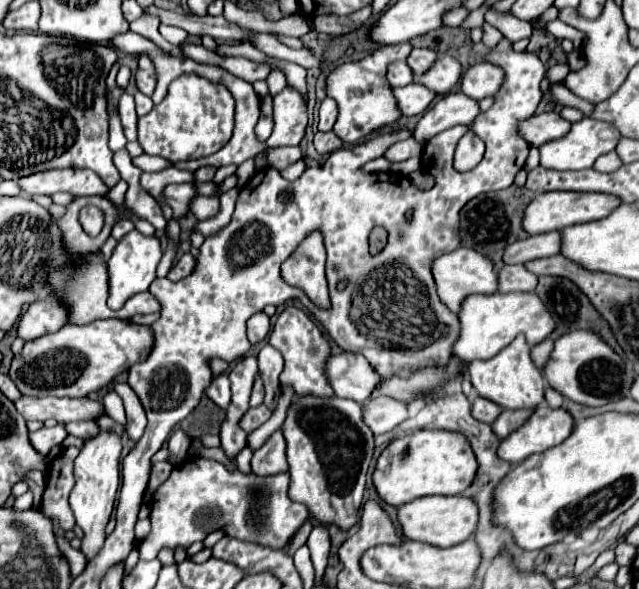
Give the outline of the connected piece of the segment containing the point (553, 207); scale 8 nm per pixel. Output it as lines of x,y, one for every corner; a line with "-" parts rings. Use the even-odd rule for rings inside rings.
544,192
536,194
530,206
526,206
522,216
522,228
534,236
534,234
546,234
554,230
562,230
572,224
582,224
590,220
600,220
606,214
610,214
620,204
618,198
598,194
598,192

